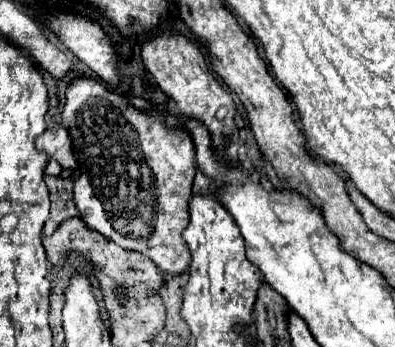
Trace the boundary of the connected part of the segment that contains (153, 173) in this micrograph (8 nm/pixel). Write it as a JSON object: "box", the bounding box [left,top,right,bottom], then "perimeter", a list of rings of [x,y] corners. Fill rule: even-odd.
{"box":[61,76,195,274],"perimeter":[[[79,76],[79,78],[73,78],[65,90],[65,108],[61,112],[61,120],[63,124],[67,126],[69,130],[69,136],[71,136],[71,142],[73,142],[73,154],[79,162],[79,172],[81,176],[75,180],[75,206],[83,218],[83,222],[87,224],[87,228],[103,234],[105,238],[113,240],[115,244],[119,244],[121,248],[125,250],[135,250],[135,252],[141,252],[143,256],[149,256],[157,268],[161,272],[167,272],[167,274],[179,274],[183,270],[187,270],[189,262],[191,262],[191,256],[189,256],[189,248],[185,244],[185,240],[181,238],[181,232],[185,230],[185,226],[189,224],[189,198],[191,198],[191,186],[193,186],[193,176],[195,176],[195,146],[193,146],[193,140],[189,136],[189,132],[185,128],[171,128],[169,124],[165,124],[165,112],[173,112],[173,100],[169,100],[167,96],[165,98],[159,98],[155,100],[155,88],[145,82],[143,78],[139,76],[131,76],[129,78],[129,86],[127,90],[119,90],[119,88],[109,88],[107,84],[103,84],[101,80],[95,80],[95,78],[87,78],[87,76]],[[129,98],[145,98],[151,102],[151,110],[141,110],[141,108],[135,108]]]}

